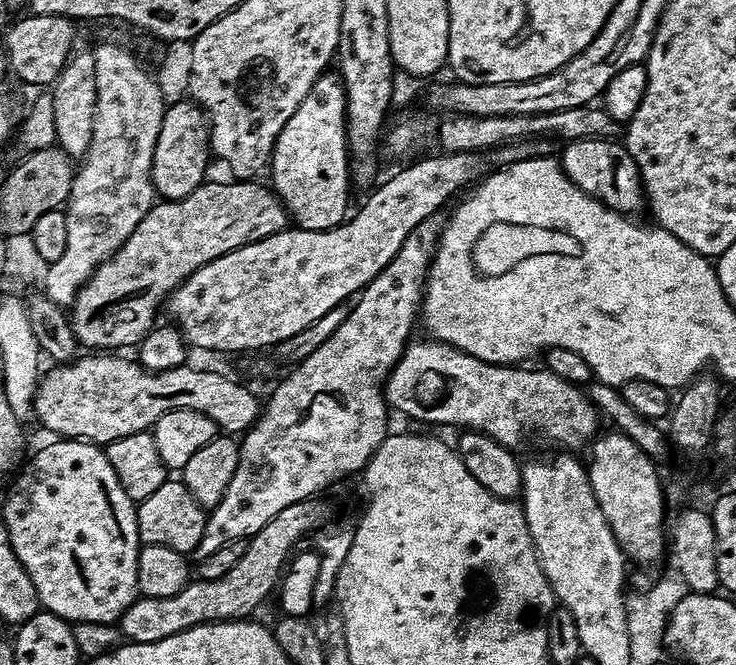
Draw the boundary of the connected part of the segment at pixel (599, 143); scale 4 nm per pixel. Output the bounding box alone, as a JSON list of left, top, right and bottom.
[558,138,646,214]

